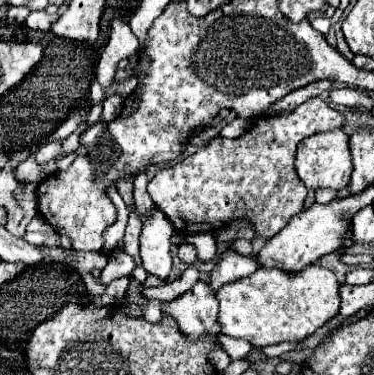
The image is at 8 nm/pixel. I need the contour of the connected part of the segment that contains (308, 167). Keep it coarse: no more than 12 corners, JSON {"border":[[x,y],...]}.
{"border":[[316,133],[298,145],[308,189],[340,191],[352,173],[348,135]]}

